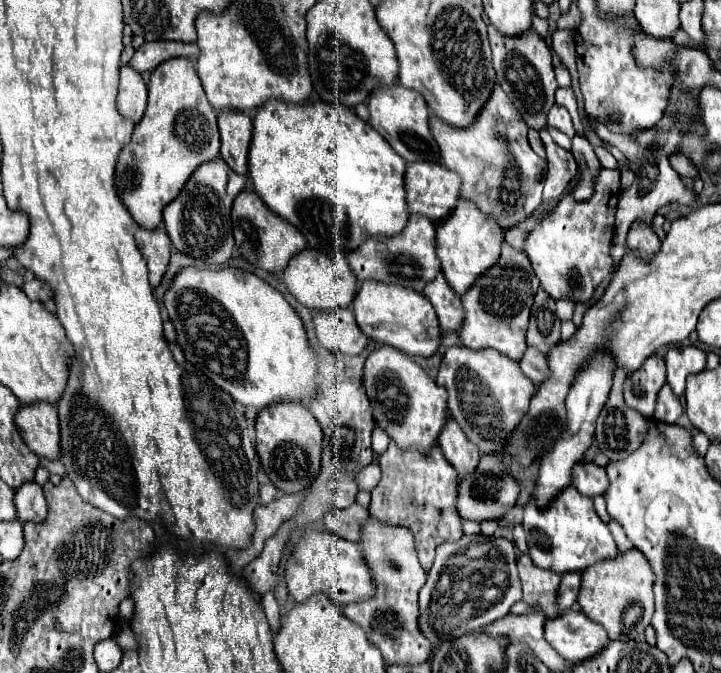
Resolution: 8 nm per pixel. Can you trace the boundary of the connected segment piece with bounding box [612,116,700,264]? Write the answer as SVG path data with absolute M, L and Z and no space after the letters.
M664 116L654 128L650 128L646 132L640 132L638 136L624 136L624 138L618 140L618 148L624 154L632 154L632 158L636 158L636 166L632 166L632 170L636 174L636 182L628 190L622 192L620 202L618 202L616 234L614 234L614 244L612 244L612 258L614 258L616 264L626 254L626 234L628 234L628 226L632 226L634 220L654 218L658 208L668 204L668 202L678 202L678 204L690 206L700 196L698 192L684 188L680 176L672 170L672 166L668 166L668 150L678 150L680 148L682 130L684 130L682 124Z

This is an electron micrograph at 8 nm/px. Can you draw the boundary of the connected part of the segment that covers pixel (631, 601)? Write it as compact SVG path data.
M638 548L618 552L614 558L606 558L598 564L588 566L582 574L582 586L578 594L578 604L582 612L604 626L610 640L634 640L650 624L654 614L652 596L652 568Z

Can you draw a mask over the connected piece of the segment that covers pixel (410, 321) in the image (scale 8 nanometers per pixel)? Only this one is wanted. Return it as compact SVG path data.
M362 282L354 296L352 310L356 316L356 324L368 338L390 344L404 354L432 356L440 344L442 330L436 312L432 310L432 304L420 292L408 290L406 286L392 286L384 282Z

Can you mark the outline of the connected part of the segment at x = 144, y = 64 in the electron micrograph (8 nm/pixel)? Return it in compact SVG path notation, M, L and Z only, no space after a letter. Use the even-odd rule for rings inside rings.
M170 40L144 42L142 48L138 48L134 52L128 66L134 68L136 72L146 72L146 70L154 70L160 62L164 62L164 60L168 60L172 56L196 58L198 56L198 46L194 42L184 44L184 42L170 42Z

